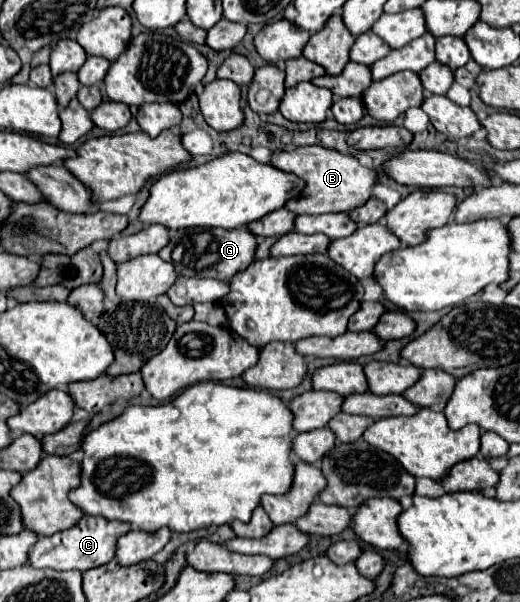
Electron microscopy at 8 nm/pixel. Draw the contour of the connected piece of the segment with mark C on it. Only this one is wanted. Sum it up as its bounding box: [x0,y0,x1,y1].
[28,516,130,570]

